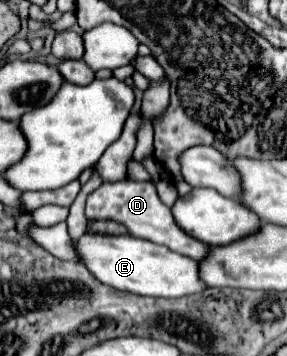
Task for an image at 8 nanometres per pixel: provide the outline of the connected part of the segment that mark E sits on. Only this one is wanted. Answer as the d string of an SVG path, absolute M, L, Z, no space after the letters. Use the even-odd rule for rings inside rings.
M84 232L78 240L72 240L72 248L78 262L88 268L96 280L116 290L126 290L140 296L154 298L176 298L202 292L206 286L198 278L198 262L180 256L164 246L156 246L148 240L134 236L110 236L100 232Z

